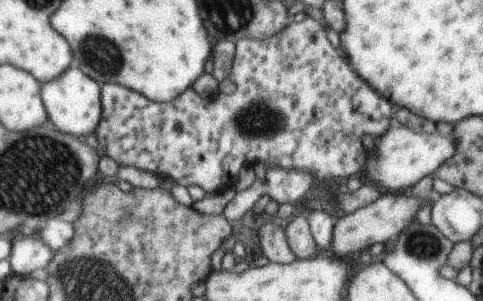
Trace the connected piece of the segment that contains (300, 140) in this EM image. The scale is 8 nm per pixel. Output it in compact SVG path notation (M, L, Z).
M306 17L302 22L290 22L282 31L272 35L269 39L240 39L235 43L235 55L229 72L230 80L236 84L236 91L232 94L218 92L216 96L201 97L192 87L182 91L174 100L168 102L151 101L139 92L130 90L125 86L108 82L101 84L102 114L100 122L93 132L98 140L99 147L104 150L119 166L135 166L143 171L150 171L160 178L171 178L174 183L182 186L198 185L207 194L214 194L233 188L238 179L238 174L244 166L252 167L262 164L268 169L284 169L287 171L304 171L319 180L332 180L332 178L347 178L363 170L363 164L368 159L368 152L362 144L362 136L384 136L390 129L390 116L392 116L392 103L381 97L366 81L363 81L357 72L347 63L337 48L328 40L323 26L315 19Z

